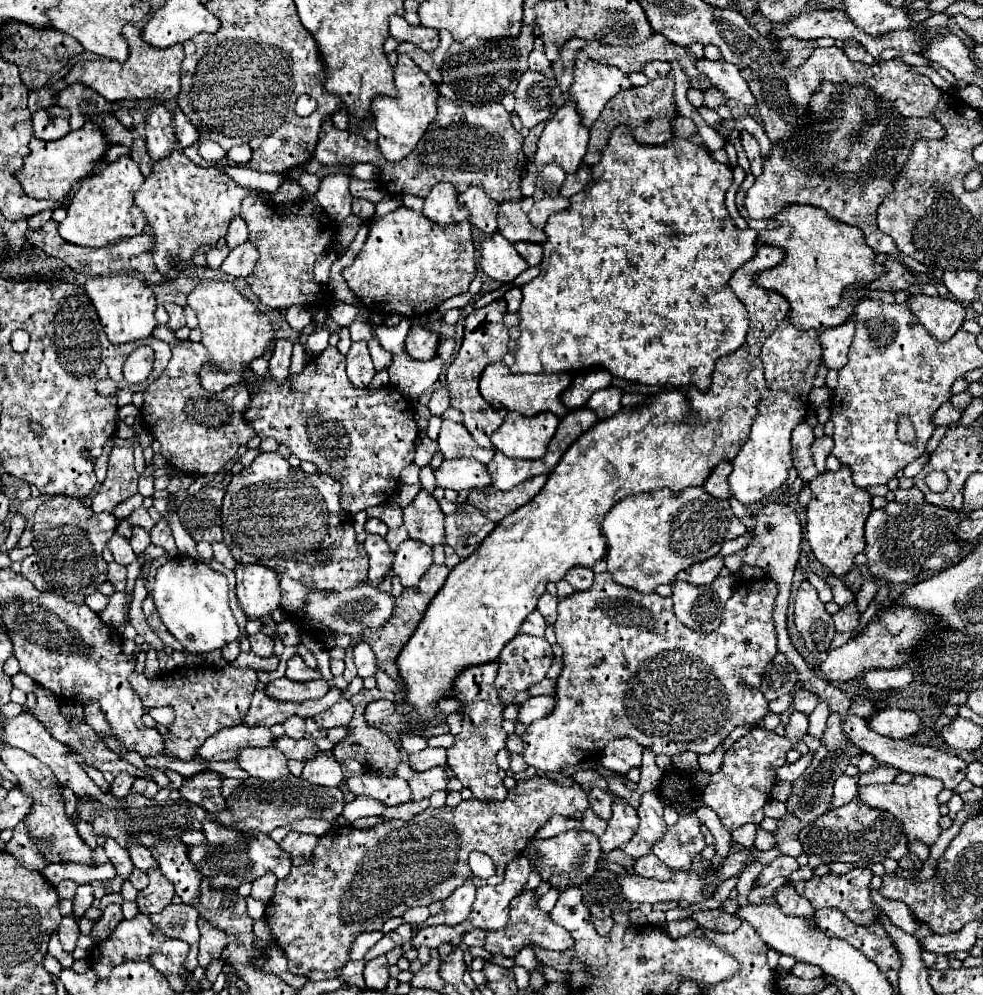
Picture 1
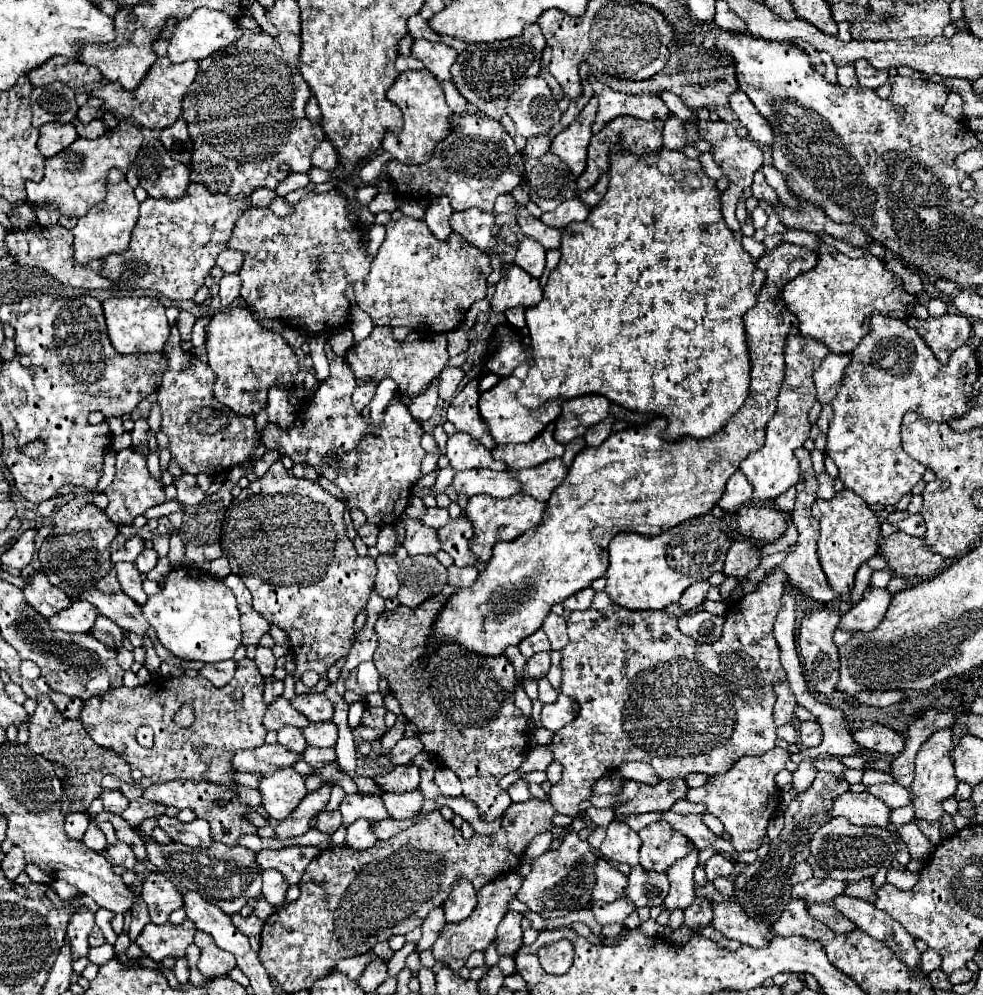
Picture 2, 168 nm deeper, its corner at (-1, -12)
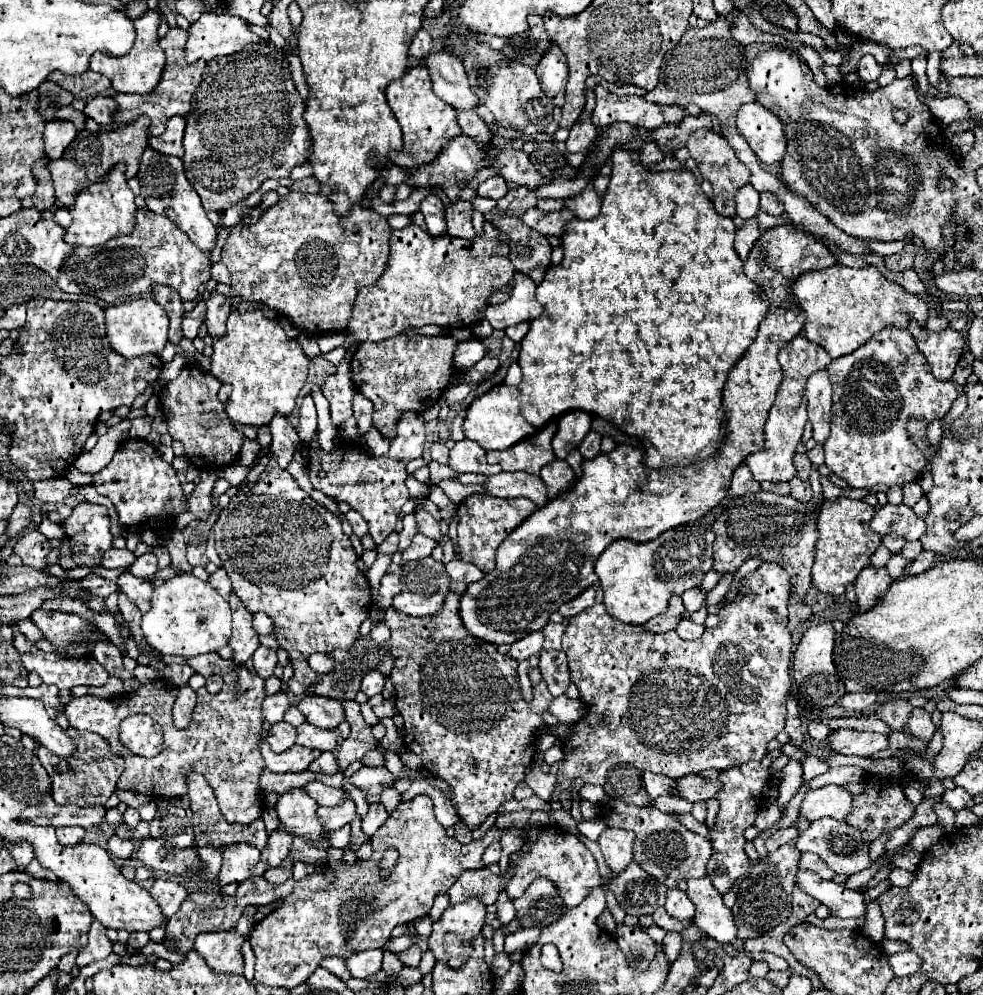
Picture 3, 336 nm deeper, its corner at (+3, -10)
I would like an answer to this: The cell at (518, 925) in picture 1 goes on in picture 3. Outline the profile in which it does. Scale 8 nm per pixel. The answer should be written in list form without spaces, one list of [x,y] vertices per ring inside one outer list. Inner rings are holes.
[[[544,945],[542,947],[542,965],[546,969],[552,969],[552,971],[560,971],[562,969],[560,955],[558,955],[558,951],[556,951],[554,945]]]

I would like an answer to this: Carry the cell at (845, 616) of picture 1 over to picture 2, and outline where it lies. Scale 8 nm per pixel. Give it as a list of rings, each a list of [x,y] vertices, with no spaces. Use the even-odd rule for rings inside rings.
[[[868,587],[858,605],[854,605],[846,615],[842,615],[838,629],[848,633],[866,633],[872,631],[882,619],[890,605],[890,593],[886,589]]]

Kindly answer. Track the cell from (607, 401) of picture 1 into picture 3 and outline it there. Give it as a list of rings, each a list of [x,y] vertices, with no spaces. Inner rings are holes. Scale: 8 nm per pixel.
[[[590,431],[590,433],[584,437],[584,441],[580,443],[578,451],[582,453],[584,459],[594,459],[594,457],[600,453],[600,435],[594,433],[594,431]]]

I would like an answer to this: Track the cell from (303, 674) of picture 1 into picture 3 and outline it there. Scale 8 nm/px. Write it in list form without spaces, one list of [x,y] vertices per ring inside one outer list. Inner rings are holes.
[[[272,457],[266,465],[264,475],[256,483],[242,485],[232,497],[230,505],[224,507],[214,523],[216,529],[216,551],[222,559],[222,567],[232,579],[236,597],[248,611],[262,611],[274,621],[272,635],[278,641],[278,649],[288,651],[294,677],[288,681],[288,689],[294,695],[304,695],[316,681],[316,673],[308,665],[308,657],[316,651],[332,653],[334,649],[350,649],[358,637],[358,629],[370,615],[372,597],[366,575],[354,565],[358,555],[350,539],[342,533],[342,523],[318,505],[308,493],[304,493],[294,477],[278,465]]]

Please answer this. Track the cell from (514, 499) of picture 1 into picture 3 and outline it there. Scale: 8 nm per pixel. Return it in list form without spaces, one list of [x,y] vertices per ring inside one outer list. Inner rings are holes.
[[[470,495],[466,497],[456,509],[456,523],[458,523],[458,545],[460,545],[460,559],[466,563],[474,563],[482,573],[490,573],[494,569],[494,555],[498,545],[532,513],[536,505],[530,499],[500,499],[492,495]]]

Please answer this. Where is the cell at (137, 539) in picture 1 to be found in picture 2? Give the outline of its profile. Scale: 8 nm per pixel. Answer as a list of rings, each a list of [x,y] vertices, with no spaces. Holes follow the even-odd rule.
[[[144,549],[144,551],[138,555],[138,559],[136,559],[136,567],[138,567],[140,573],[148,573],[150,569],[154,569],[156,561],[158,561],[156,551],[154,551],[154,549]]]

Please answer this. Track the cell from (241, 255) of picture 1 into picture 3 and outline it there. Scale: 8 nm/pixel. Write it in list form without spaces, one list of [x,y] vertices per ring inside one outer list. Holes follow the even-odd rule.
[[[212,293],[212,297],[206,301],[208,311],[206,311],[206,325],[208,325],[208,335],[212,339],[218,339],[222,335],[226,335],[226,319],[232,311],[230,301],[220,295],[220,293]]]

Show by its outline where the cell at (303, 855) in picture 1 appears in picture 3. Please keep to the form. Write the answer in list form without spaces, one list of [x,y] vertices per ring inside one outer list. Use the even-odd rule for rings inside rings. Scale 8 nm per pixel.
[[[246,843],[234,847],[220,847],[222,867],[218,875],[220,887],[228,883],[242,883],[256,875],[264,875],[266,865],[262,863],[261,852]]]

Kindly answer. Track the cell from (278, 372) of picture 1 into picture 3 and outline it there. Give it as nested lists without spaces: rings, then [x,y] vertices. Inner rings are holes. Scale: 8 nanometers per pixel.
[[[276,415],[270,423],[270,431],[272,431],[272,453],[276,455],[278,459],[278,465],[282,469],[286,469],[292,461],[292,455],[294,455],[294,449],[298,445],[298,433],[294,431],[294,427],[290,425],[288,417],[284,415]]]

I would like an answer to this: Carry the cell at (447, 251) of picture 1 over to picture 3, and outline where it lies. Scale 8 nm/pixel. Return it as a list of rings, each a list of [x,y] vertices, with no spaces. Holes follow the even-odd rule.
[[[490,221],[484,223],[484,233],[472,241],[450,235],[434,239],[418,225],[408,225],[400,231],[392,231],[386,271],[372,287],[360,289],[348,333],[362,343],[388,339],[410,327],[472,327],[484,319],[490,295],[506,287],[512,275],[514,267],[508,259],[508,245],[498,239],[498,231]]]

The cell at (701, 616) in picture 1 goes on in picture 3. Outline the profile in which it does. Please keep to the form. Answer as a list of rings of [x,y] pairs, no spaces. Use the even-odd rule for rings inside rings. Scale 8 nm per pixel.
[[[682,619],[682,621],[678,623],[678,627],[676,627],[676,633],[678,633],[682,639],[692,641],[692,639],[698,639],[698,637],[704,633],[704,627],[702,627],[702,625],[696,625],[696,623],[690,621],[690,619]]]

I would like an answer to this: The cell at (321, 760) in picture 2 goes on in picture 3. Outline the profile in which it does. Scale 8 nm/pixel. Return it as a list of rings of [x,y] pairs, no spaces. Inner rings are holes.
[[[326,751],[322,753],[314,763],[310,763],[308,767],[312,773],[324,773],[324,775],[334,775],[338,771],[338,765],[336,765],[336,757],[334,753]]]

